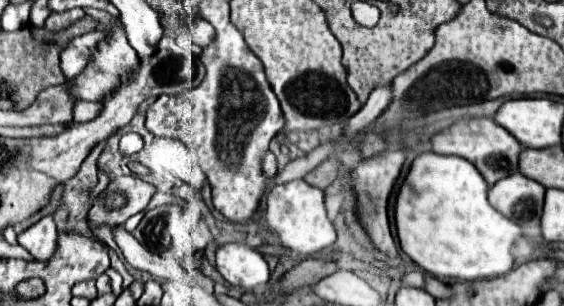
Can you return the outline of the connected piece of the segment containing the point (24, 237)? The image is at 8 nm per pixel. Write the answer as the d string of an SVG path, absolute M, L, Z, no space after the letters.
M44 216L30 228L18 234L18 244L24 246L36 260L48 260L56 250L56 234L58 228L52 220L52 216Z

